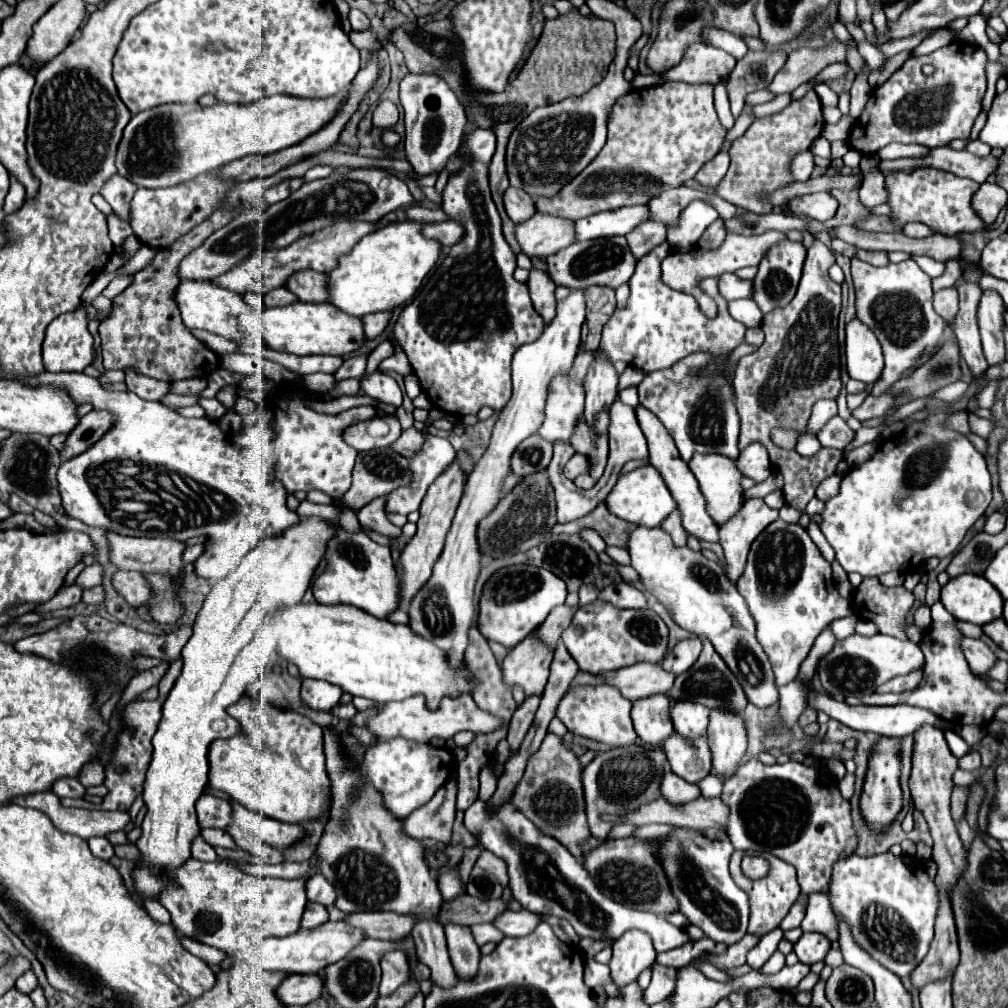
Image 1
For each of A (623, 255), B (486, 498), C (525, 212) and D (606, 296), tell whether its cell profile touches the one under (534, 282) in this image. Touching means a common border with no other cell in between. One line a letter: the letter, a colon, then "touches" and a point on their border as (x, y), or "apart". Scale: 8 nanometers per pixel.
A: touches (551, 279)
B: touches (555, 314)
C: apart
D: apart

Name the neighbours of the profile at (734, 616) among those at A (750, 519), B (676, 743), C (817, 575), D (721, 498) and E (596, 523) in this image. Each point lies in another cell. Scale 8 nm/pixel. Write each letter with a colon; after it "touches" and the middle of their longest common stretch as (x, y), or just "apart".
A: touches (727, 578)
B: apart
C: touches (756, 635)
D: apart
E: touches (628, 537)

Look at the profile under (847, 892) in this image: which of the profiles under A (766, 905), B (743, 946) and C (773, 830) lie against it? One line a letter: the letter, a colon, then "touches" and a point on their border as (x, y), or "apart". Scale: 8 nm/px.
A: apart
B: apart
C: touches (833, 866)

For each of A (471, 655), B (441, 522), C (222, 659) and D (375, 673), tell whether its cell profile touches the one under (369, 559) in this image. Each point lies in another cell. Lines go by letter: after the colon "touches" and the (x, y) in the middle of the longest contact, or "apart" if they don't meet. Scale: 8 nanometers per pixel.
A: apart
B: touches (399, 587)
C: touches (330, 539)
D: touches (353, 605)

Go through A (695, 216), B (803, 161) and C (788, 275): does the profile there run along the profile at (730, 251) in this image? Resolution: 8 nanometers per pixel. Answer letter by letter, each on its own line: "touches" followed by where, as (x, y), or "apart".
A: touches (684, 251)
B: apart
C: touches (770, 249)

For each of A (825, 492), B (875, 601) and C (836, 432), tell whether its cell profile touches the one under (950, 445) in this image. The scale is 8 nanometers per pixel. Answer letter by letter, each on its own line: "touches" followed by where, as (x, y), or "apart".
A: touches (838, 491)
B: touches (870, 576)
C: apart

